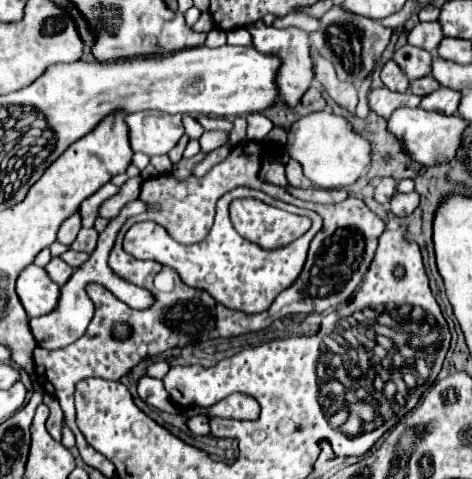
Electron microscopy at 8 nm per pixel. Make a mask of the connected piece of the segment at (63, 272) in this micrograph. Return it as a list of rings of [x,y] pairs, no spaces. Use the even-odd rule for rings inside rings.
[[[51,258],[51,262],[45,266],[45,270],[53,278],[53,282],[57,282],[59,286],[63,286],[73,274],[73,268],[69,264],[65,264],[61,258]]]

